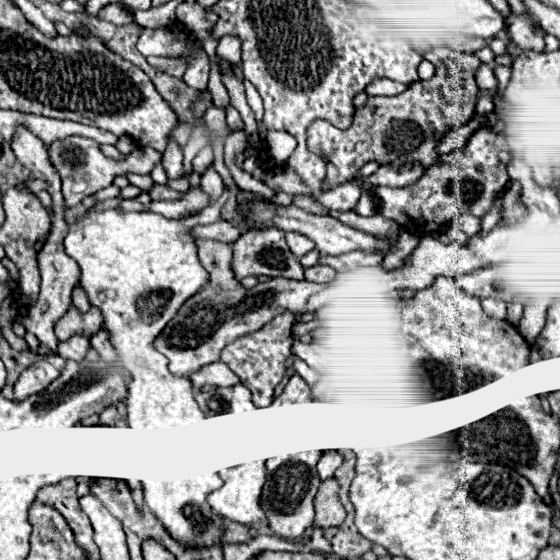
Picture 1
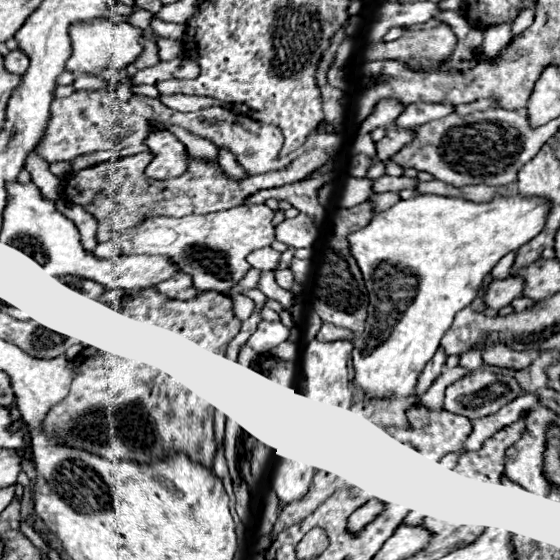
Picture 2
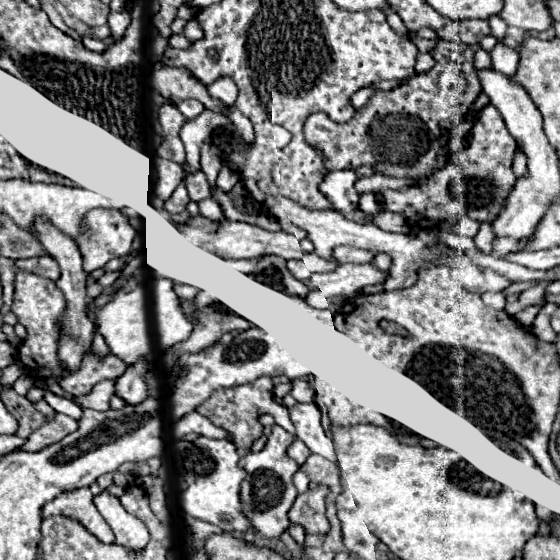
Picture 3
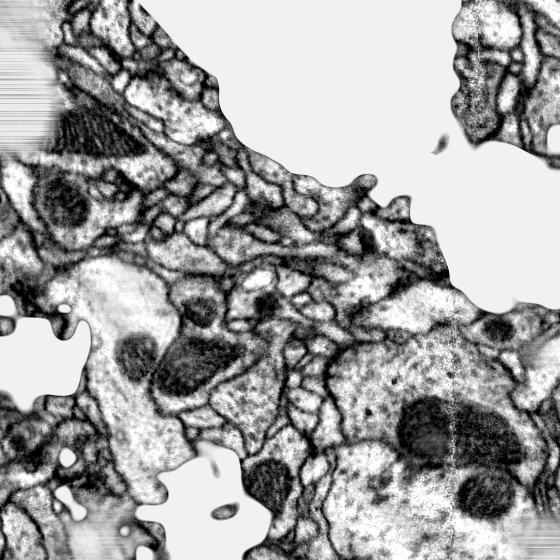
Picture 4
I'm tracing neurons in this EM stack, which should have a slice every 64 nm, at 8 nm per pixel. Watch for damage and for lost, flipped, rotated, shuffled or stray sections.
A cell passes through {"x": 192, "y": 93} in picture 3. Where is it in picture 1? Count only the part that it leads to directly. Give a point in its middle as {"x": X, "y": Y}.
{"x": 175, "y": 67}

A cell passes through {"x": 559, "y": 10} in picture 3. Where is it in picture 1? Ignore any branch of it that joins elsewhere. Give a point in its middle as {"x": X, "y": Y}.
{"x": 552, "y": 22}

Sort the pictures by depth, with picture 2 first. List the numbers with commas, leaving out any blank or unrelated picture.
2, 4, 1, 3

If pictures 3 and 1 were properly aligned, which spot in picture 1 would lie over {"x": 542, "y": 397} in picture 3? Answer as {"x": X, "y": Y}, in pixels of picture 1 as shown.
{"x": 548, "y": 437}

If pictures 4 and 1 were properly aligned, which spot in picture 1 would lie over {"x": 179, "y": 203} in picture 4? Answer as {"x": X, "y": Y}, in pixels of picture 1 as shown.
{"x": 192, "y": 156}

